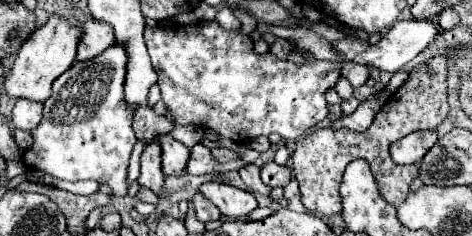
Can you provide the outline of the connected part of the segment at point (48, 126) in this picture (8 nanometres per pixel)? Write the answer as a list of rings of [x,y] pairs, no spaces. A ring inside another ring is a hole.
[[[114,44],[102,56],[74,62],[56,82],[52,96],[44,102],[40,124],[30,130],[32,146],[24,150],[24,164],[30,170],[48,172],[60,180],[96,180],[112,186],[114,196],[126,196],[126,168],[136,144],[130,126],[130,110],[124,102],[124,72],[126,52]]]

